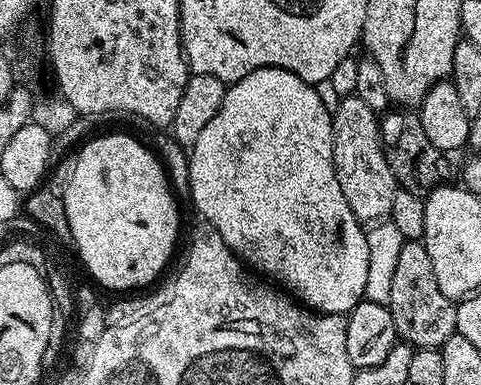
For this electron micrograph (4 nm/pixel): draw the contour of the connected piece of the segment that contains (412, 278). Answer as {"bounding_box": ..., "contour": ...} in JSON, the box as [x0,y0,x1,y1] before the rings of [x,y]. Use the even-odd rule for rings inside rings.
{"bounding_box":[386,241,456,349],"contour":[[[405,241],[402,245],[402,253],[398,253],[398,265],[394,269],[394,281],[390,285],[390,301],[386,306],[394,317],[397,336],[413,349],[439,349],[456,334],[456,303],[438,289],[438,277],[434,277],[434,265],[430,265],[430,253],[426,253],[423,242]]]}

